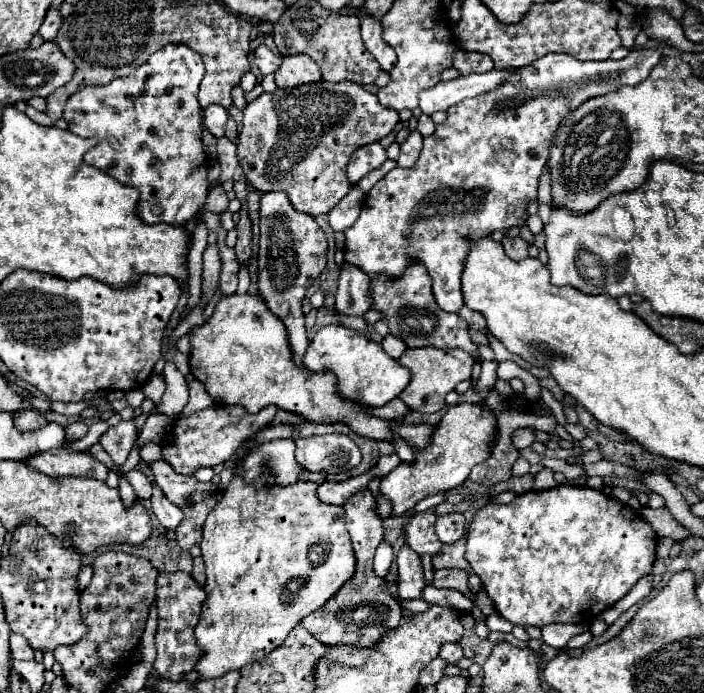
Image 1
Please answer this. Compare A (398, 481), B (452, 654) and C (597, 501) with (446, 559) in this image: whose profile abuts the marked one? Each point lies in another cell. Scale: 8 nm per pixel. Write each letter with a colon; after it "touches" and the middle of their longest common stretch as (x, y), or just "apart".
A: apart
B: apart
C: touches (464, 555)

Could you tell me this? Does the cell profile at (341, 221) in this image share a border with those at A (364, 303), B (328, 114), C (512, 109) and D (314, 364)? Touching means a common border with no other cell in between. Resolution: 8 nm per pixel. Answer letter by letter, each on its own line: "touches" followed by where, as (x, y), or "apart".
A: apart
B: touches (339, 201)
C: touches (358, 215)
D: apart

